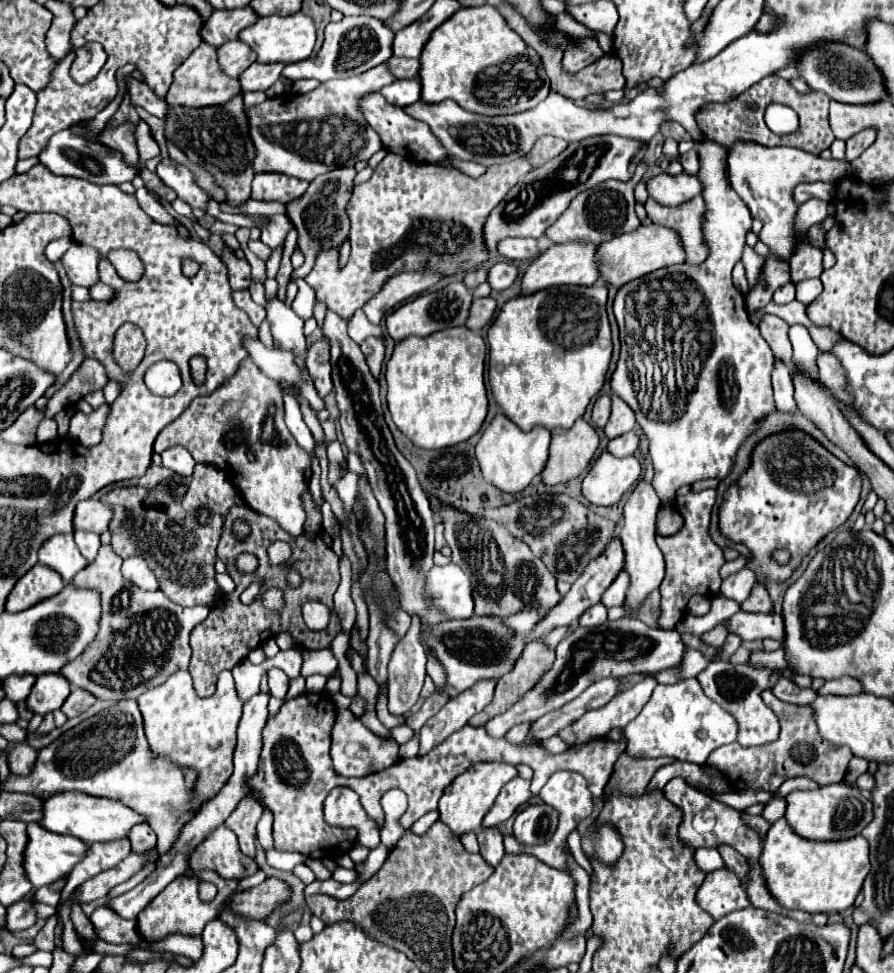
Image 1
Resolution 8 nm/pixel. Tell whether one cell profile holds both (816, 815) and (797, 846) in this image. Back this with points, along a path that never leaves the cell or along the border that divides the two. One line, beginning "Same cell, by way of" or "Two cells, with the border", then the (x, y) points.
Two cells, with the border (784, 818), (795, 833), (813, 841), (842, 841), (855, 838), (855, 835), (860, 834)

